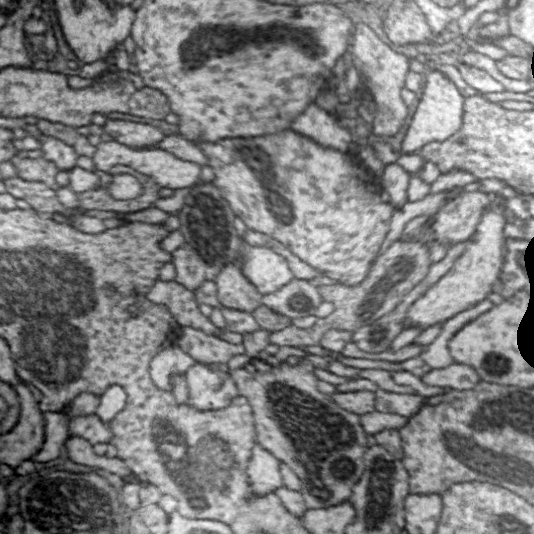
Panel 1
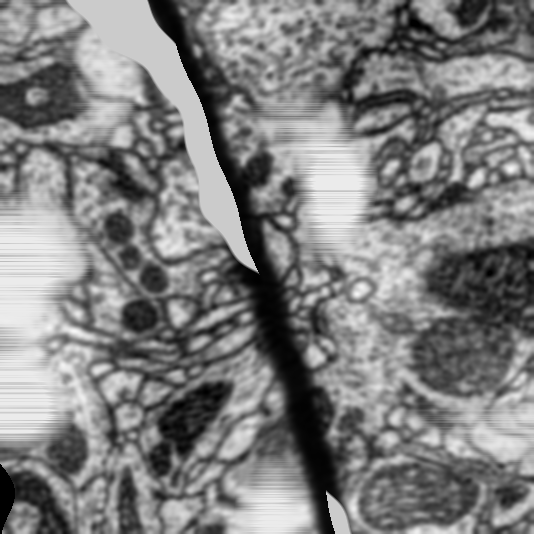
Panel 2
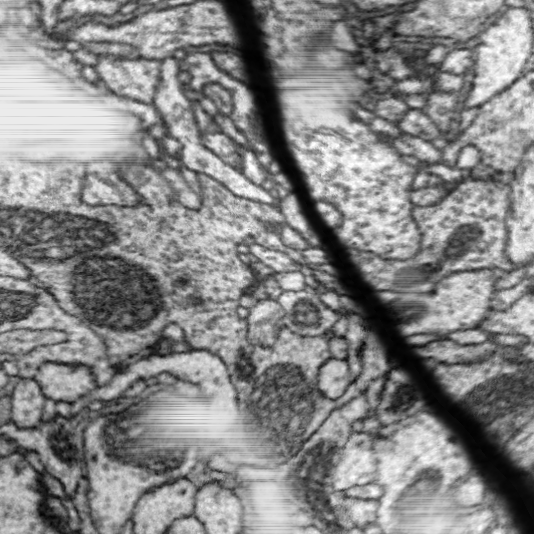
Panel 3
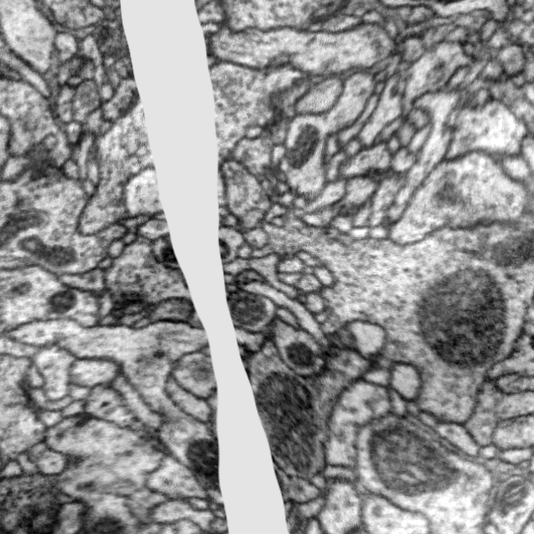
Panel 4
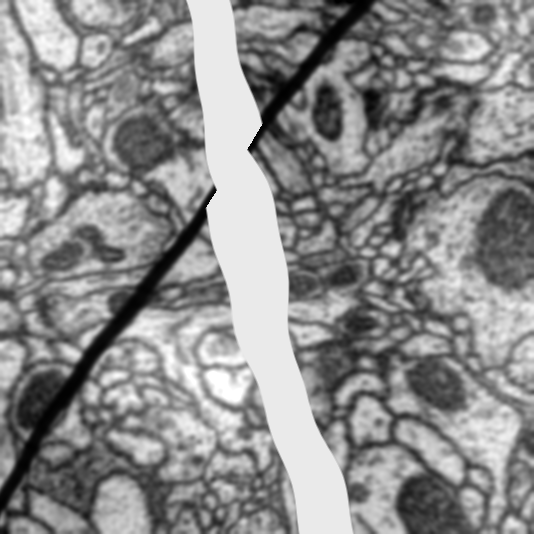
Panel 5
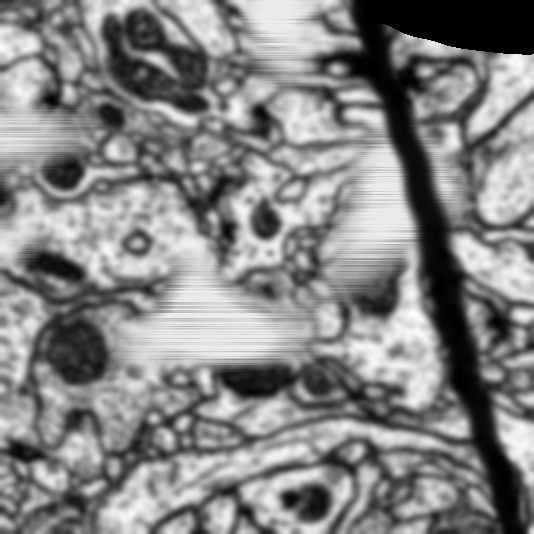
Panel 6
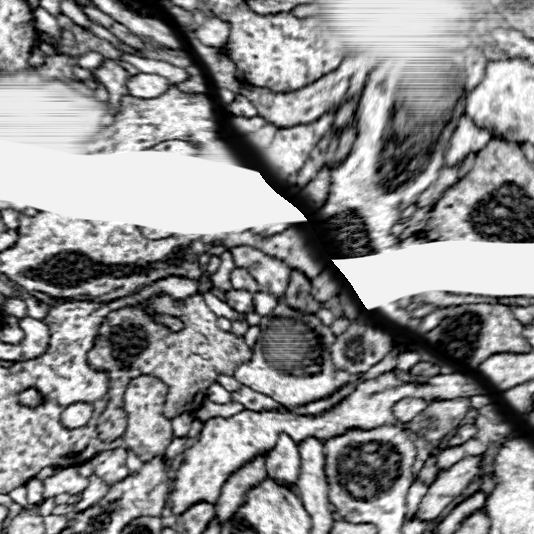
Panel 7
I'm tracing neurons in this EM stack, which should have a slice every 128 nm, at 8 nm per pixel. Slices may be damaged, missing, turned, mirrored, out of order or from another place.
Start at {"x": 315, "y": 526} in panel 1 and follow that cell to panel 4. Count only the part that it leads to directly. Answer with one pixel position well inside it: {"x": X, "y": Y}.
{"x": 173, "y": 481}

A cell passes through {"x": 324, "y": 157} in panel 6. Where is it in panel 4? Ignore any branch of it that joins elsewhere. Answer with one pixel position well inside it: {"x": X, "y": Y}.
{"x": 320, "y": 98}

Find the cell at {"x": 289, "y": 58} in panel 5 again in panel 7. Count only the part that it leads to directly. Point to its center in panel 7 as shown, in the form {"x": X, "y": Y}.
{"x": 280, "y": 50}

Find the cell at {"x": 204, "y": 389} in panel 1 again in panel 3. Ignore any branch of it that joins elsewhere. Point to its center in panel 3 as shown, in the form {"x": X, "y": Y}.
{"x": 306, "y": 315}

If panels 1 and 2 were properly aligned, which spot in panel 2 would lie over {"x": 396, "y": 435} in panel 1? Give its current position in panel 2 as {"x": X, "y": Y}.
{"x": 114, "y": 416}

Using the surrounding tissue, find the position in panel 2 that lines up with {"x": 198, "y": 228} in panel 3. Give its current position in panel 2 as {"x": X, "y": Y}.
{"x": 384, "y": 272}

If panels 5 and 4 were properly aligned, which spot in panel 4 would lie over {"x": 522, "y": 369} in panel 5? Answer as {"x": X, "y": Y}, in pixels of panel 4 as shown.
{"x": 482, "y": 432}

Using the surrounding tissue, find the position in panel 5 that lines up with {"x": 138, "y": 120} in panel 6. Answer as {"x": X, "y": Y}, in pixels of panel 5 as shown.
{"x": 455, "y": 20}

